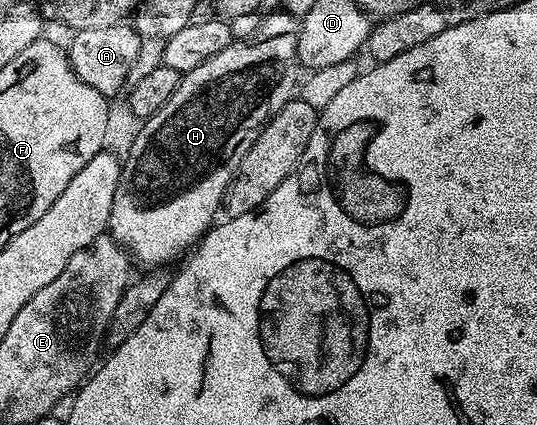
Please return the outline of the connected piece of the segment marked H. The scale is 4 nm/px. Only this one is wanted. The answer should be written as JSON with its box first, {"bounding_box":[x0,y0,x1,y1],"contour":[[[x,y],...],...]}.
{"bounding_box":[109,34,301,268],"contour":[[[294,34],[271,35],[268,39],[263,38],[259,37],[254,41],[232,42],[230,47],[224,49],[223,54],[217,57],[209,57],[209,61],[202,63],[198,71],[190,72],[189,77],[184,78],[177,85],[173,97],[169,97],[169,101],[165,101],[165,105],[161,105],[161,109],[157,109],[157,113],[153,113],[153,117],[142,120],[140,127],[143,128],[136,133],[135,140],[132,141],[131,148],[127,151],[127,160],[124,158],[121,163],[119,184],[113,193],[113,209],[111,210],[109,234],[121,248],[126,249],[132,256],[135,254],[141,262],[148,263],[148,268],[162,268],[164,265],[167,265],[163,263],[173,262],[182,251],[188,250],[187,252],[190,252],[202,240],[203,236],[211,230],[217,219],[215,214],[220,214],[223,205],[223,195],[227,192],[227,186],[239,174],[239,166],[245,157],[245,153],[249,153],[251,142],[255,140],[259,130],[267,124],[267,120],[276,111],[280,111],[290,99],[296,98],[297,80],[300,78],[299,71],[301,72],[301,67],[295,54],[296,36]]]}

